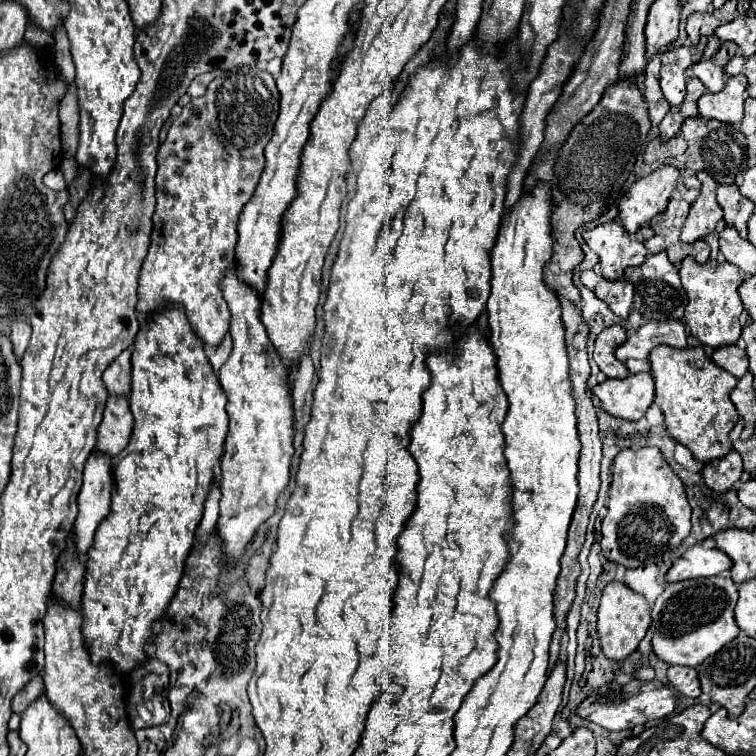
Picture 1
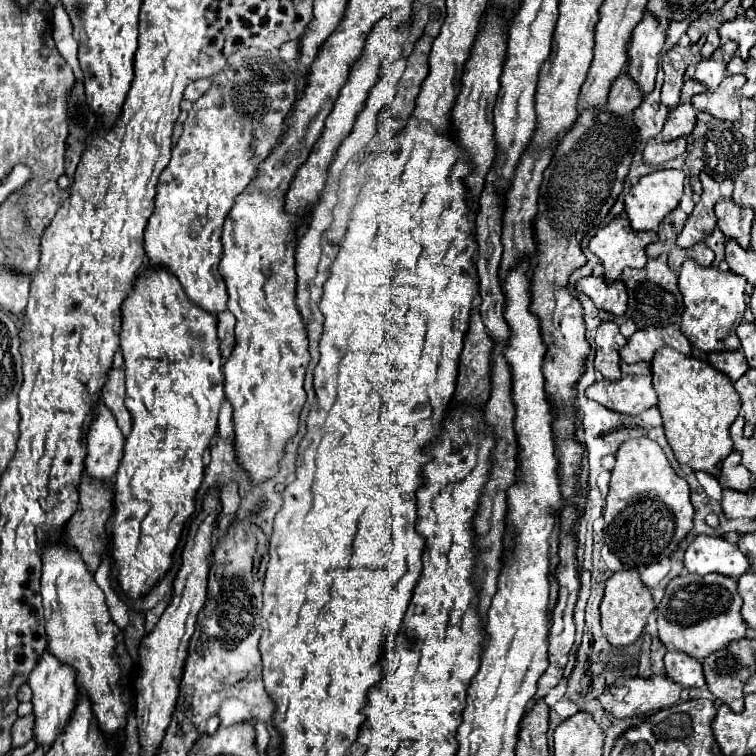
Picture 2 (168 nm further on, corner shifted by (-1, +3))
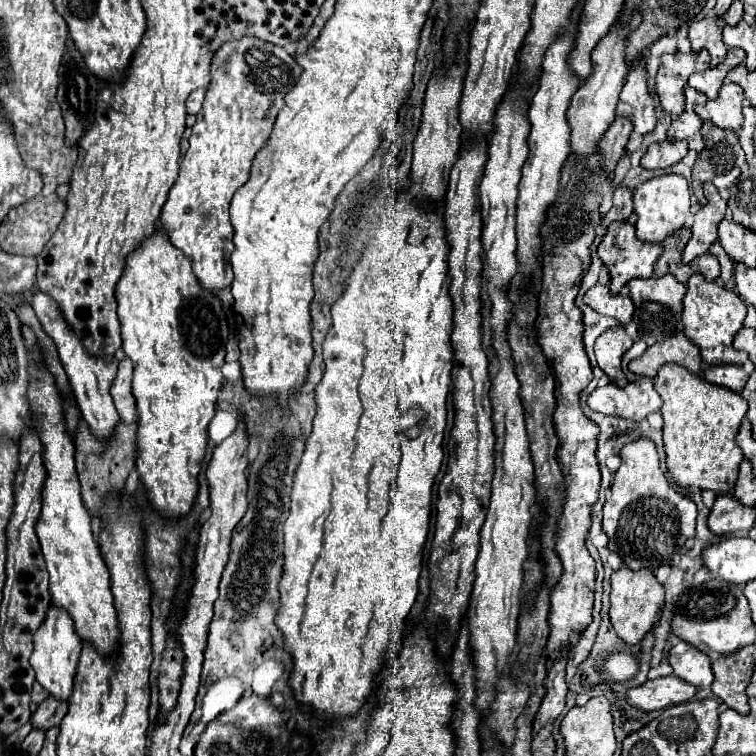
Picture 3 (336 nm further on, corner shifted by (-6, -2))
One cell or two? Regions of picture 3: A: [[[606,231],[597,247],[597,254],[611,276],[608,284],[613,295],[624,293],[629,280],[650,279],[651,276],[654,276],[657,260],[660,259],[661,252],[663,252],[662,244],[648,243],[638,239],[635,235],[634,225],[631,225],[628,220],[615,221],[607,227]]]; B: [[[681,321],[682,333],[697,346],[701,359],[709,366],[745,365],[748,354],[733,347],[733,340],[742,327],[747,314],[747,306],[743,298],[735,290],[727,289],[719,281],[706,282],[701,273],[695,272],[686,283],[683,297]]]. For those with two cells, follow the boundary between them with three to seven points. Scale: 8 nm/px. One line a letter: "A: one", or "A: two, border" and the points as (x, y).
A: one
B: one

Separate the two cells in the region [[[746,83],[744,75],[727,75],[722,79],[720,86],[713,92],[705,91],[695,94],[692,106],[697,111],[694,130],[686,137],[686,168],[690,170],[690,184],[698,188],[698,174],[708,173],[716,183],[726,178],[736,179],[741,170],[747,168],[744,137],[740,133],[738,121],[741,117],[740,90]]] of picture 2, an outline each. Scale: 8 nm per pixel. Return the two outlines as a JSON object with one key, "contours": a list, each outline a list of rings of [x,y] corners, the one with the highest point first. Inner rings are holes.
{"contours":[[[[727,75],[713,92],[706,90],[695,94],[691,99],[692,106],[697,112],[708,112],[719,120],[738,123],[741,117],[740,90],[745,83],[744,75]]],[[[699,111],[694,125],[694,130],[686,137],[686,168],[690,170],[690,184],[698,188],[698,174],[708,173],[716,183],[721,183],[726,178],[736,179],[741,170],[747,168],[744,137],[740,133],[738,123],[722,121],[714,118],[708,112]]]]}

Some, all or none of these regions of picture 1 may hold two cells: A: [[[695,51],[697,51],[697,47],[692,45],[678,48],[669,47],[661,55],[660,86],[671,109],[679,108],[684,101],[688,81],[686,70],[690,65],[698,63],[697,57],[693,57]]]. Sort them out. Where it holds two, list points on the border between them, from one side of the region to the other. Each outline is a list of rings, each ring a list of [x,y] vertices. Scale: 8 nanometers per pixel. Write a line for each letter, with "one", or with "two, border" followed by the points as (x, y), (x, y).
A: one

